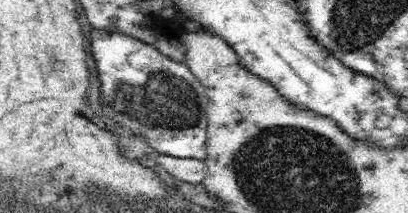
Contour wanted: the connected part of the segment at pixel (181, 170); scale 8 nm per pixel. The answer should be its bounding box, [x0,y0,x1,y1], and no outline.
[152,153,207,184]

